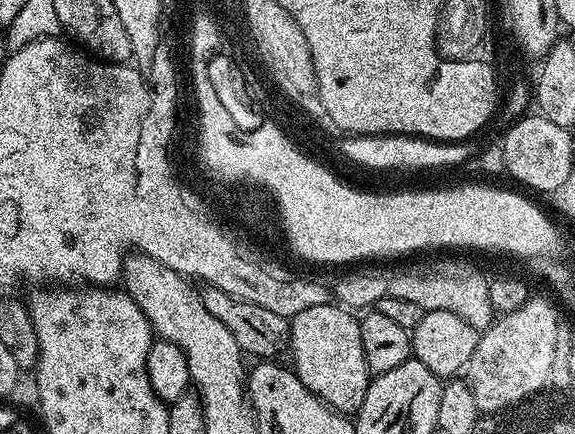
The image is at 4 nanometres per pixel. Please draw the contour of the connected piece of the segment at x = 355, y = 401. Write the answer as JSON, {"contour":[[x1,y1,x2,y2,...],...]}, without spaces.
{"contour":[[340,304,307,308,296,314,289,323,288,353,293,354,291,369,303,380,303,384,319,400,323,400,332,410,346,416,356,415,363,404,363,396,367,396,367,388,371,381,367,356,363,352,363,336,360,321,346,307]]}

